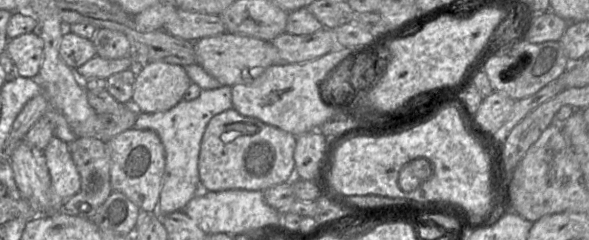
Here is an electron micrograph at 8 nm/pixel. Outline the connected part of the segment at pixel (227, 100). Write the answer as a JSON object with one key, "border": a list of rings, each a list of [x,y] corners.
{"border":[[[200,65],[185,66],[186,74],[192,83],[201,88],[200,95],[191,101],[181,100],[173,108],[157,113],[139,113],[133,125],[136,130],[152,130],[154,131],[165,151],[165,170],[163,176],[163,185],[159,195],[158,205],[154,213],[160,220],[160,215],[166,215],[176,211],[182,211],[187,203],[195,196],[200,187],[198,159],[200,152],[201,140],[208,122],[217,114],[232,108],[231,87],[221,86],[217,79],[209,75]]]}

